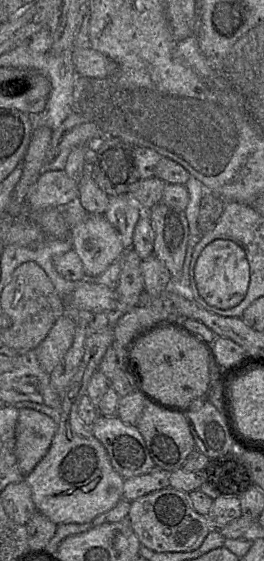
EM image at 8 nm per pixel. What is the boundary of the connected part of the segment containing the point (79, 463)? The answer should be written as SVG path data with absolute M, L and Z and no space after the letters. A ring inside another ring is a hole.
M113 325L85 339L83 359L62 401L60 421L51 446L39 464L24 477L31 488L36 511L56 525L92 522L123 498L125 479L113 468L104 446L78 416L81 397L86 394L90 379L113 340Z

